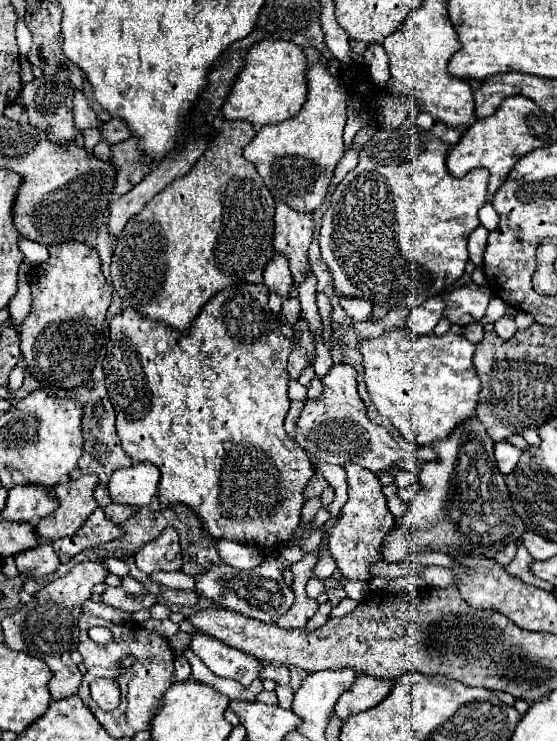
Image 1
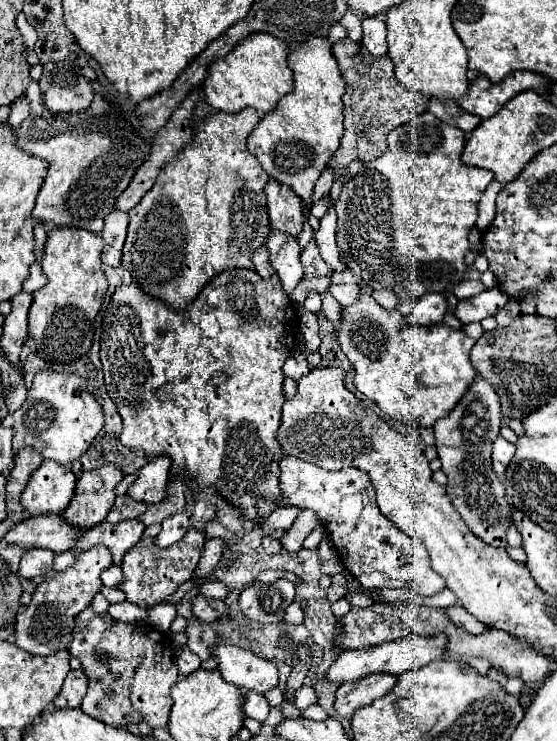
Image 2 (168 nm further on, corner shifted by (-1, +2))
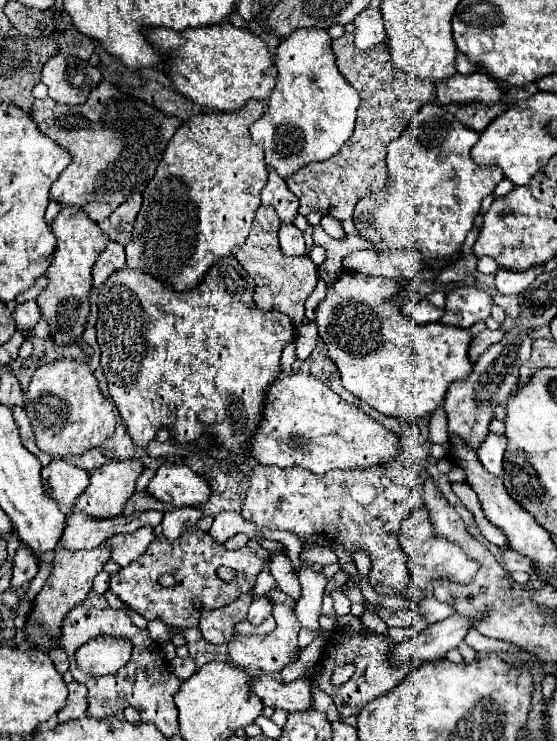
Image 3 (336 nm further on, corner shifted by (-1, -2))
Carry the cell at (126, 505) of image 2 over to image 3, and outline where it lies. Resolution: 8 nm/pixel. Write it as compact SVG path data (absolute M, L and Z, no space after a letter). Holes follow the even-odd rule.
M135 492L125 504L125 512L129 512L129 514L147 512L147 510L161 510L163 512L165 506L159 500L155 500L153 496L149 496L147 492Z

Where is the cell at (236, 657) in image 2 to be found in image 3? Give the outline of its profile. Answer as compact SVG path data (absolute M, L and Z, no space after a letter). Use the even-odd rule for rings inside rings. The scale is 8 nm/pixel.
M253 676L251 690L261 696L259 700L265 706L283 708L287 712L295 712L311 706L311 682L295 680L295 682L277 682L271 676Z

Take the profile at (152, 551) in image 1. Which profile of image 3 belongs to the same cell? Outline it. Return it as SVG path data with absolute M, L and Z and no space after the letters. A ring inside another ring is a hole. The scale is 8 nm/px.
M185 506L185 508L171 508L165 512L163 516L163 536L169 540L175 540L177 536L181 536L189 524L195 524L201 518L201 512L193 506Z

